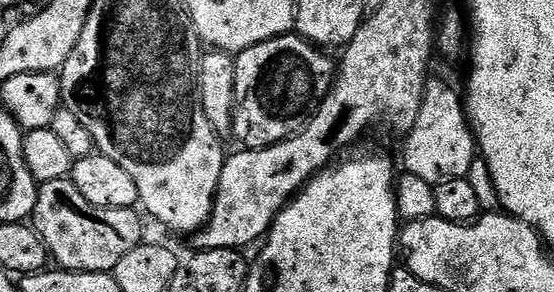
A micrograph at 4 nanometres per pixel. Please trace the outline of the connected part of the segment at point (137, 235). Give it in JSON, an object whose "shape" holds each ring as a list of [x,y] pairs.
{"shape":[[[70,178],[39,184],[35,209],[29,217],[36,234],[47,247],[50,259],[64,272],[114,273],[117,262],[144,243],[143,224],[135,208],[106,208],[85,202]]]}

